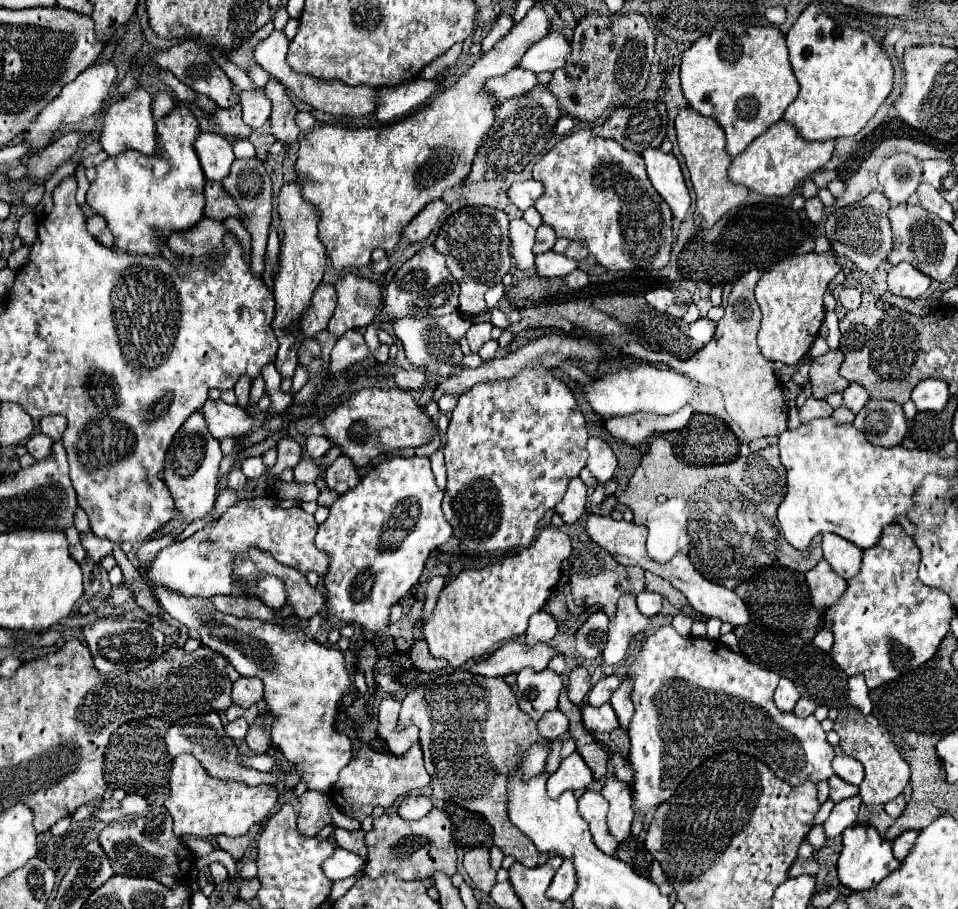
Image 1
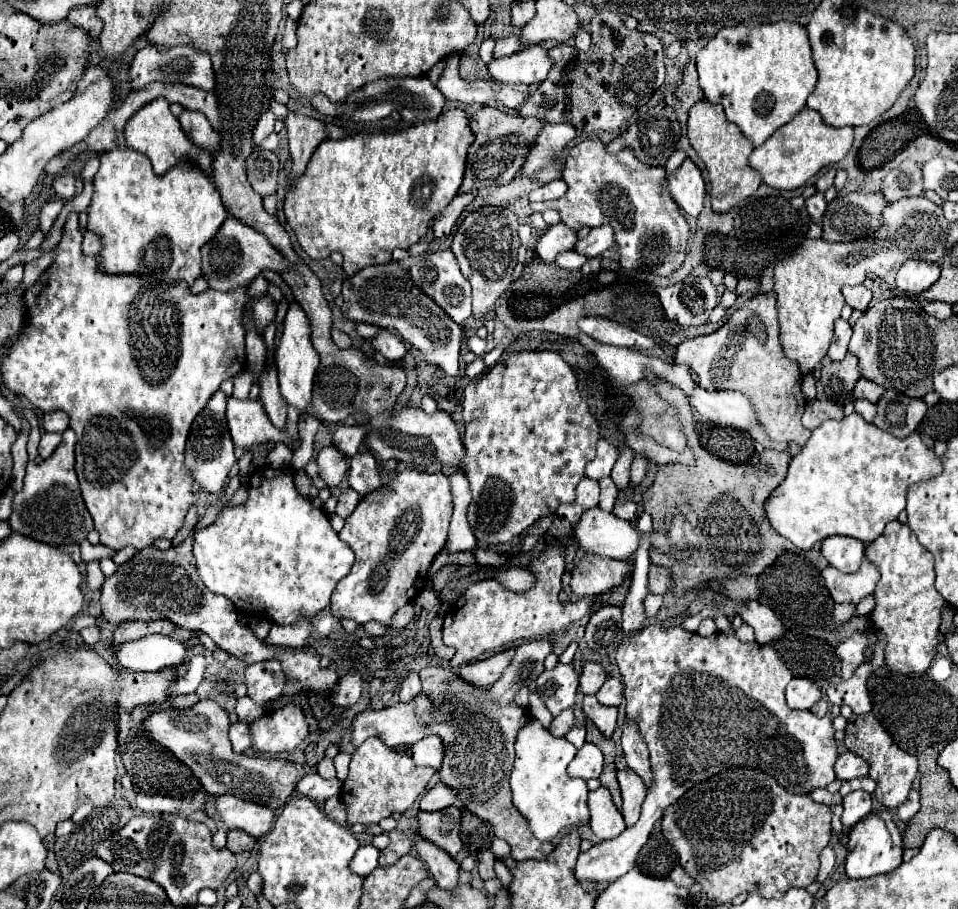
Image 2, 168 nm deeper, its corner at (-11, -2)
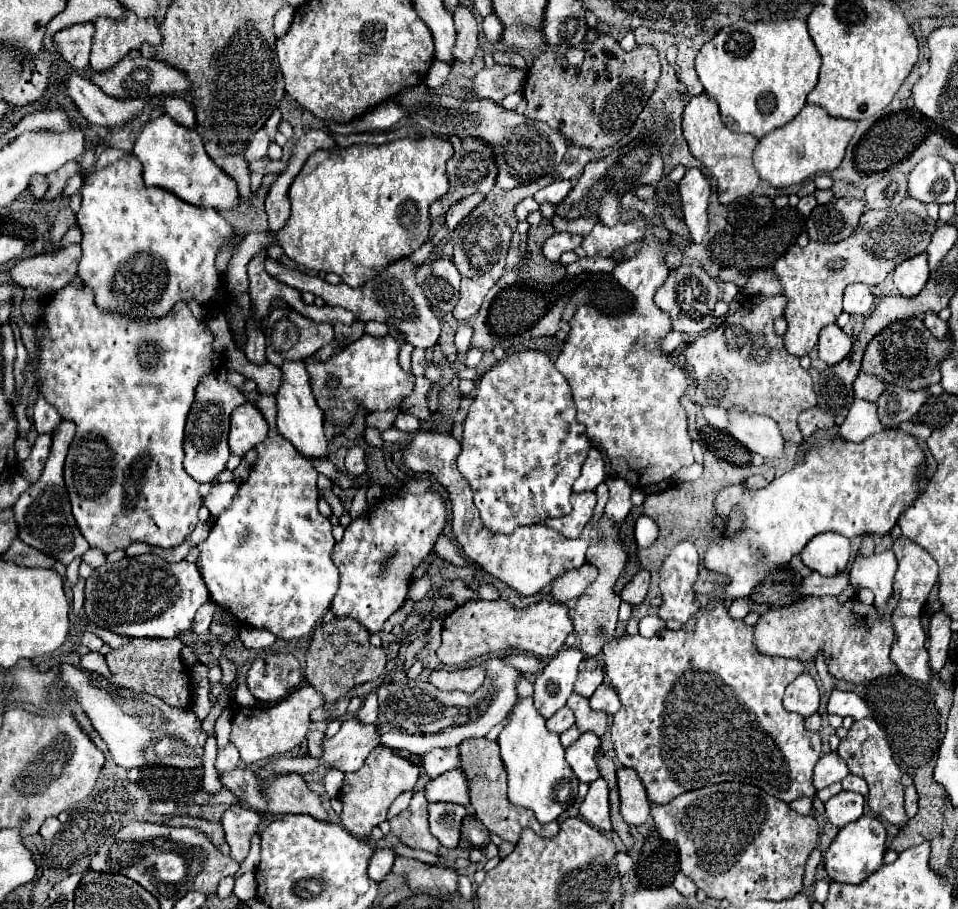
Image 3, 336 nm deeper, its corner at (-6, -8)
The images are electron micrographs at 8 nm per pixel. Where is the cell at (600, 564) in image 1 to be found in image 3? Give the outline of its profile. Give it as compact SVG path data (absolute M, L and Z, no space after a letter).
M584 563L578 569L570 569L564 575L556 577L552 581L552 597L560 603L566 603L570 599L576 599L578 595L582 595L582 591L596 579L598 571L594 571L594 567L590 567L588 563Z

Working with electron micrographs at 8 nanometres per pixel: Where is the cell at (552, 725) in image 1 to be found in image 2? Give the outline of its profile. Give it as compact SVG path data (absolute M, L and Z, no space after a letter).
M565 709L563 713L559 713L559 715L553 719L553 723L551 723L551 727L549 727L549 733L555 735L555 737L565 737L567 731L573 727L573 719L575 719L573 709Z

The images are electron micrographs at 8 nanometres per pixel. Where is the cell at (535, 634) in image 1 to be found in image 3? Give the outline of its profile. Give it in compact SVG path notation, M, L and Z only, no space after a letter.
M494 657L482 661L480 665L486 667L486 679L472 695L462 695L460 691L438 691L432 683L420 679L390 681L378 687L380 709L374 725L380 731L380 745L424 755L436 747L454 747L464 739L484 737L510 713L510 707L514 707L518 699L516 683L520 671Z

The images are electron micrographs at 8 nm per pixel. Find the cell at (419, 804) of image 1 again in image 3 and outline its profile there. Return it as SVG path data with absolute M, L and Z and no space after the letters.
M462 769L446 771L444 775L430 779L426 785L426 799L430 803L444 801L444 803L460 803L464 807L470 805L470 783Z

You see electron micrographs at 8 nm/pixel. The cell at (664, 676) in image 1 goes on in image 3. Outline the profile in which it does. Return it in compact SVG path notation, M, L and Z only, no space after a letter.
M680 541L666 555L660 567L662 603L658 613L664 613L666 603L668 617L684 617L682 623L696 615L694 631L684 627L678 631L660 629L650 639L626 633L624 637L606 643L602 649L606 675L622 701L610 727L616 757L622 765L638 771L646 787L648 801L658 805L670 803L686 791L724 781L754 783L768 795L786 803L800 797L814 797L816 791L810 787L810 775L814 771L814 763L822 755L820 737L818 733L804 729L802 715L788 713L782 707L784 689L804 673L802 661L758 653L754 647L754 627L748 627L744 619L732 619L724 603L716 603L712 609L702 607L694 591L698 567L700 557L692 541Z

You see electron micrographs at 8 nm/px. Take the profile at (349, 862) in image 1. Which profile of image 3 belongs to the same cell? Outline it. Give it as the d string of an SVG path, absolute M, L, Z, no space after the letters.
M376 849L374 859L370 859L370 867L368 867L370 879L374 879L376 883L384 881L394 865L394 859L396 859L396 853L392 849Z

